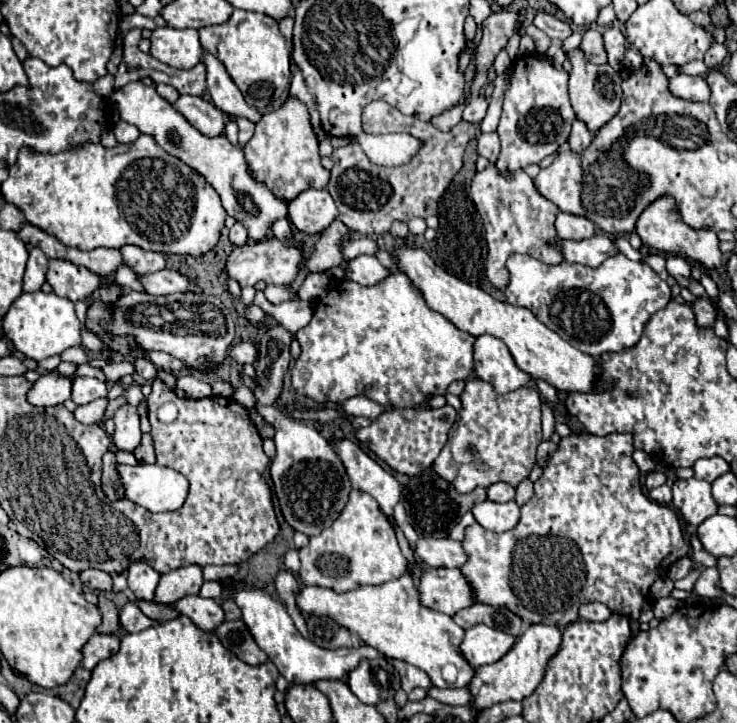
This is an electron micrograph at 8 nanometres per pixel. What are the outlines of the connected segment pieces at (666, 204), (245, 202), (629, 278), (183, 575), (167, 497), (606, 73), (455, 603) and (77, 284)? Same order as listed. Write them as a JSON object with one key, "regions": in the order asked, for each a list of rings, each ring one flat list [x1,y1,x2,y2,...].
{"regions":[[[669,194,653,200,637,218,635,232,641,236,643,244,655,248,657,252,667,254,681,254,689,260,699,262,703,268,717,268,721,264,721,250,719,240,713,230,693,230,685,222,681,222,681,214,677,214,677,202,669,198]],[[141,80,129,82,123,88,115,90,109,100,113,108,119,112,121,120,137,126,143,134,151,134,163,150,181,158,187,166,205,176,205,180,219,192,227,214,237,218,237,222,241,222,247,228,249,238,253,242,267,240,271,236,273,222,277,222,279,218,287,218,287,202,275,198,263,184,251,178,241,148,233,146,225,136,209,138,201,134,165,98,161,98,153,86,145,86]],[[617,252,607,258,599,268,589,268,583,264,561,262,555,266,543,264,527,254,513,254,507,260,509,282,505,286,505,296,511,304,529,308,547,328,557,332,563,340,567,340,577,350,599,358,605,352,621,352,639,342,647,320,661,310,671,300,671,288,665,280,661,280,651,266,643,262,633,262,625,254]],[[197,564,181,566,161,576,153,602,161,606,173,606,173,602,177,602,177,598,185,598,185,594,199,594,201,584,203,584,201,566]],[[117,464,115,466,119,480,125,488,125,498,151,510,151,512,167,512,167,510,177,510,183,506,185,498,187,498,187,478,171,468,163,468,157,464,137,464,137,466,125,466,125,464]],[[573,50,567,52,573,68,569,74,569,96,571,96,571,106,577,114,577,118,581,122,585,122,585,126,589,126,589,132,597,132,601,126,605,126,605,122,609,122,609,118,613,118,613,114,617,114,619,106,621,106,621,78,619,72,615,72,609,64,605,66,595,66,591,64,581,50]],[[425,568,417,588,427,608,447,616,475,604,473,588,459,568]],[[49,260,49,272,47,272,47,282,53,286,53,290,69,298,71,302,85,302,97,286,109,286,109,282,115,282,113,276,103,276,103,274,93,274,85,266,77,266,67,260]]]}

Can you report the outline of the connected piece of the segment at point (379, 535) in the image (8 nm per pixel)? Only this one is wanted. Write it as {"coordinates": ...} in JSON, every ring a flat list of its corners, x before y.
{"coordinates":[[351,490,343,514,319,536,313,536,309,540,309,546,299,550,299,556,301,582,333,588,335,592,349,592,357,586,367,584,385,584,393,578,399,578,409,568,409,562,401,554,389,518,381,510,377,510,377,502,369,494,359,490]]}

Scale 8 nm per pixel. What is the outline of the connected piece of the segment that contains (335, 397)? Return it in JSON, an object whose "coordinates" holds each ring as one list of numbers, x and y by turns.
{"coordinates":[[391,272,389,276,385,276,381,282,377,282,377,286,361,286,353,280,345,280,341,284,335,284,333,288,329,288,327,296,321,298,315,308,313,308,313,318,311,322,301,328,297,332,297,340,301,344,301,354,295,360,293,368,291,368,291,386,295,388,295,392,299,396,305,396,317,404,323,406,341,406,345,400,353,398,353,396,367,396,369,400,381,402,381,404,389,404,393,408,415,408,425,404,425,400,429,400,435,394,445,394,447,386,455,380,465,380,471,372,473,372,473,342,475,338,471,334,465,334,461,330,457,330,445,316,441,316,439,312,431,310,421,294,421,290,417,290,417,286,413,286,413,282,409,280,407,274,401,272]]}

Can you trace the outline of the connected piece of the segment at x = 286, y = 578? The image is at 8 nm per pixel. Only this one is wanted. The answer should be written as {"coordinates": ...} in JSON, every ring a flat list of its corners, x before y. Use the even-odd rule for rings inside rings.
{"coordinates":[[281,570,281,572,277,574,277,578,275,578,275,586,277,586,277,594,279,594,279,598,285,602,285,608,287,608,287,612,289,612,289,616,293,618,297,630,307,638,305,620,303,620,301,612,295,608,295,594,297,594,297,590,299,590,297,578,295,578,293,572,289,572,289,570]]}

